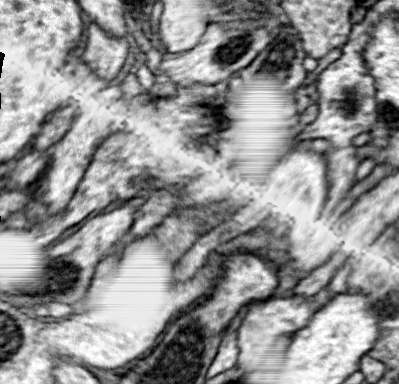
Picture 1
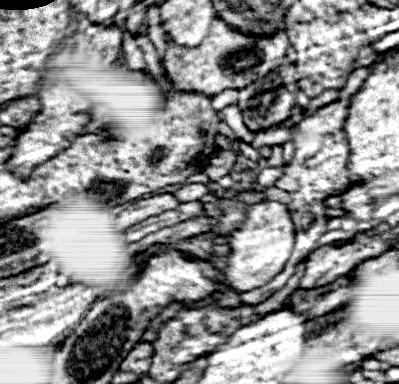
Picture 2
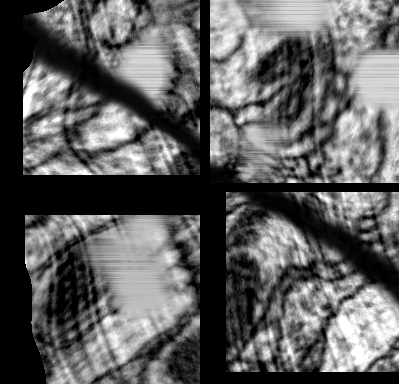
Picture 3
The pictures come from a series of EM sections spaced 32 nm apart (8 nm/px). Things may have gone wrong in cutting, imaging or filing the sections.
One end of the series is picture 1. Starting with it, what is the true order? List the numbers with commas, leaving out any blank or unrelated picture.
1, 2, 3

